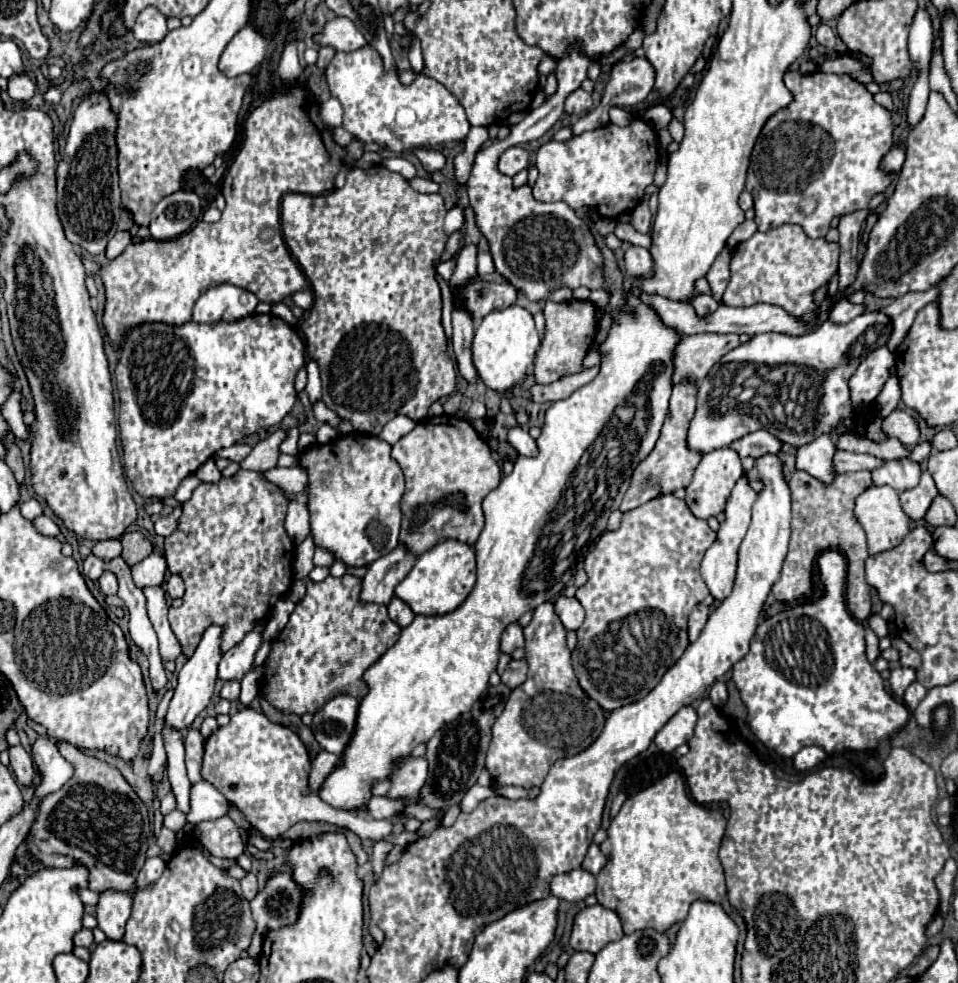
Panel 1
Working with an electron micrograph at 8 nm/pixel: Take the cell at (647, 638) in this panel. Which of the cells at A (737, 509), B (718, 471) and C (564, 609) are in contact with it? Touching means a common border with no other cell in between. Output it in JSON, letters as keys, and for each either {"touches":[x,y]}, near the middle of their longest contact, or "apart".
{"A":{"touches":[700,564]},"B":{"touches":[692,512]},"C":{"touches":[583,610]}}

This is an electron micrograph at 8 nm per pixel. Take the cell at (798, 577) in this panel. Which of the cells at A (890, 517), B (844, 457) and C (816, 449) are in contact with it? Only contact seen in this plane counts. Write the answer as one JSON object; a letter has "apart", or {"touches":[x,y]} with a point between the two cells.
{"A":{"touches":[858,520]},"B":{"touches":[854,471]},"C":{"touches":[824,484]}}

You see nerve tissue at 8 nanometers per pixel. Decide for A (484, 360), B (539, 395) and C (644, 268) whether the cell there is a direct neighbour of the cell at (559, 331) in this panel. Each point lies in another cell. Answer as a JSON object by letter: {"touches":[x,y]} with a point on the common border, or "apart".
{"A":{"touches":[535,354]},"B":{"touches":[558,378]},"C":"apart"}

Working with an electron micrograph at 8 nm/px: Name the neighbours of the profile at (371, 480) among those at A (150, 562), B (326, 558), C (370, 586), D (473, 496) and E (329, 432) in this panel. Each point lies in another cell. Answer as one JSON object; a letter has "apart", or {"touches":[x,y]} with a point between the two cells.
{"A":"apart","B":{"touches":[328,549]},"C":{"touches":[381,555]},"D":{"touches":[403,491]},"E":{"touches":[329,441]}}

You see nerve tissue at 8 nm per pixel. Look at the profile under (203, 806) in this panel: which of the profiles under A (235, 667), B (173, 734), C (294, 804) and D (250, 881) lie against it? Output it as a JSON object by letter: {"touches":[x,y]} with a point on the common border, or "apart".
{"A":"apart","B":{"touches":[189,800]},"C":{"touches":[217,789]},"D":"apart"}

